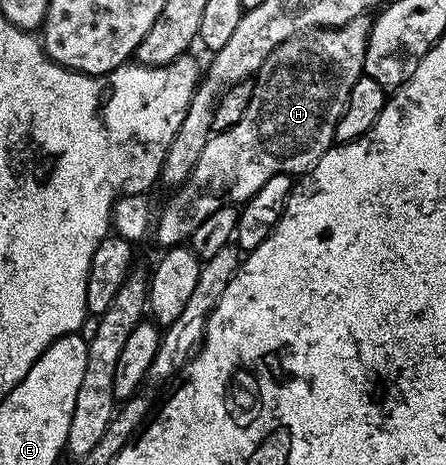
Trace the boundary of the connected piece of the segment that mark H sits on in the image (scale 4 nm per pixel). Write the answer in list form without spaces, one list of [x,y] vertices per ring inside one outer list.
[[[301,32],[299,36],[288,38],[276,46],[276,50],[268,54],[264,66],[260,66],[253,77],[254,91],[252,98],[248,98],[248,110],[244,110],[244,118],[240,118],[236,126],[228,126],[228,130],[211,135],[190,179],[177,185],[175,192],[178,193],[168,197],[166,205],[159,210],[154,236],[162,243],[161,247],[167,249],[185,245],[196,226],[200,226],[208,214],[227,206],[241,205],[252,198],[252,194],[256,194],[256,190],[260,190],[268,178],[276,178],[276,174],[301,174],[320,162],[323,154],[336,143],[336,122],[340,122],[340,114],[344,114],[344,106],[348,106],[348,94],[352,90],[350,82],[357,82],[362,75],[363,72],[328,72],[328,60],[324,60],[324,44],[320,44],[320,40],[308,40],[308,32]]]

